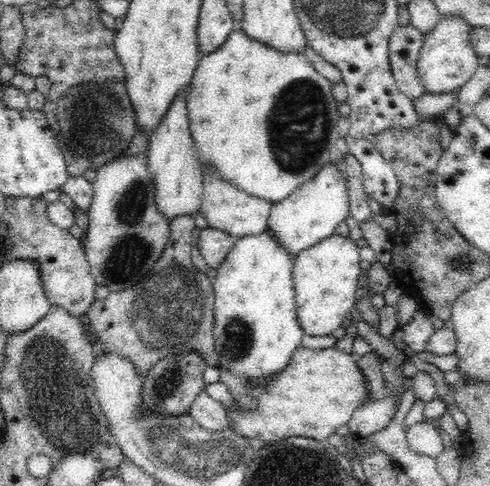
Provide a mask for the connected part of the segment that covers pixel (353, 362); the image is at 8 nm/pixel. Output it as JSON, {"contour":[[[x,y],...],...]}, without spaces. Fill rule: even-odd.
{"contour":[[[300,346],[292,354],[288,364],[280,372],[270,375],[266,382],[244,382],[246,396],[256,405],[253,408],[244,407],[235,401],[237,407],[225,407],[228,412],[229,429],[246,438],[260,438],[268,444],[282,441],[294,436],[312,438],[316,441],[326,439],[338,426],[347,424],[357,406],[368,403],[368,389],[364,376],[358,371],[356,355],[344,354],[334,348],[325,350],[312,350]]]}

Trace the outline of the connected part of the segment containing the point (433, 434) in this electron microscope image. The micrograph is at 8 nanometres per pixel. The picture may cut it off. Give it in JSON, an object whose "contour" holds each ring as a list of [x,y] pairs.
{"contour":[[[431,420],[416,422],[406,427],[406,438],[410,448],[418,454],[436,459],[444,451],[442,437]]]}

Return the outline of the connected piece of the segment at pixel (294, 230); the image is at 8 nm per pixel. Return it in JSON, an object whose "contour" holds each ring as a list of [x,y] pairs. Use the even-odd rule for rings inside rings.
{"contour":[[[346,156],[328,161],[318,172],[296,188],[288,198],[273,203],[268,229],[278,239],[280,245],[290,249],[292,255],[318,244],[321,240],[337,233],[337,228],[350,214],[350,195],[348,195],[348,173]]]}

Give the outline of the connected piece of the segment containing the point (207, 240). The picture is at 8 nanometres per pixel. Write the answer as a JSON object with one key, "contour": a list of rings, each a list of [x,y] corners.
{"contour":[[[208,226],[201,230],[198,248],[209,268],[216,269],[217,266],[222,264],[224,257],[228,254],[236,239],[235,236],[218,228]]]}

